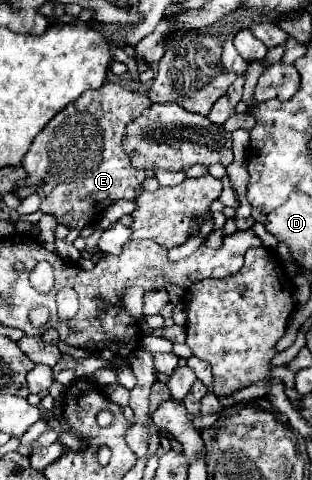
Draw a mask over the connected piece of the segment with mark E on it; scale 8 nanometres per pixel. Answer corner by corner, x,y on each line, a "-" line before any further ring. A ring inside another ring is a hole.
104,83
100,89
86,91
66,109
54,115
36,135
22,167
28,173
28,185
42,183
36,191
42,199
40,211
56,217
68,229
84,229
98,221
100,213
116,201
136,201
144,191
144,171
130,165
122,149
122,133
126,125
140,117
152,101
140,93
130,93
120,85

